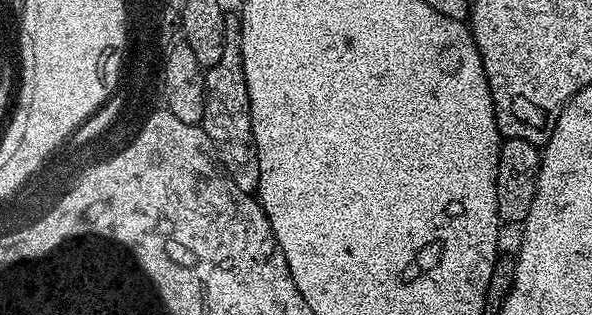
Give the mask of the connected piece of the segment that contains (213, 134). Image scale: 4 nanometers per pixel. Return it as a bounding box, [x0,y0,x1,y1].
[200,20,255,146]

